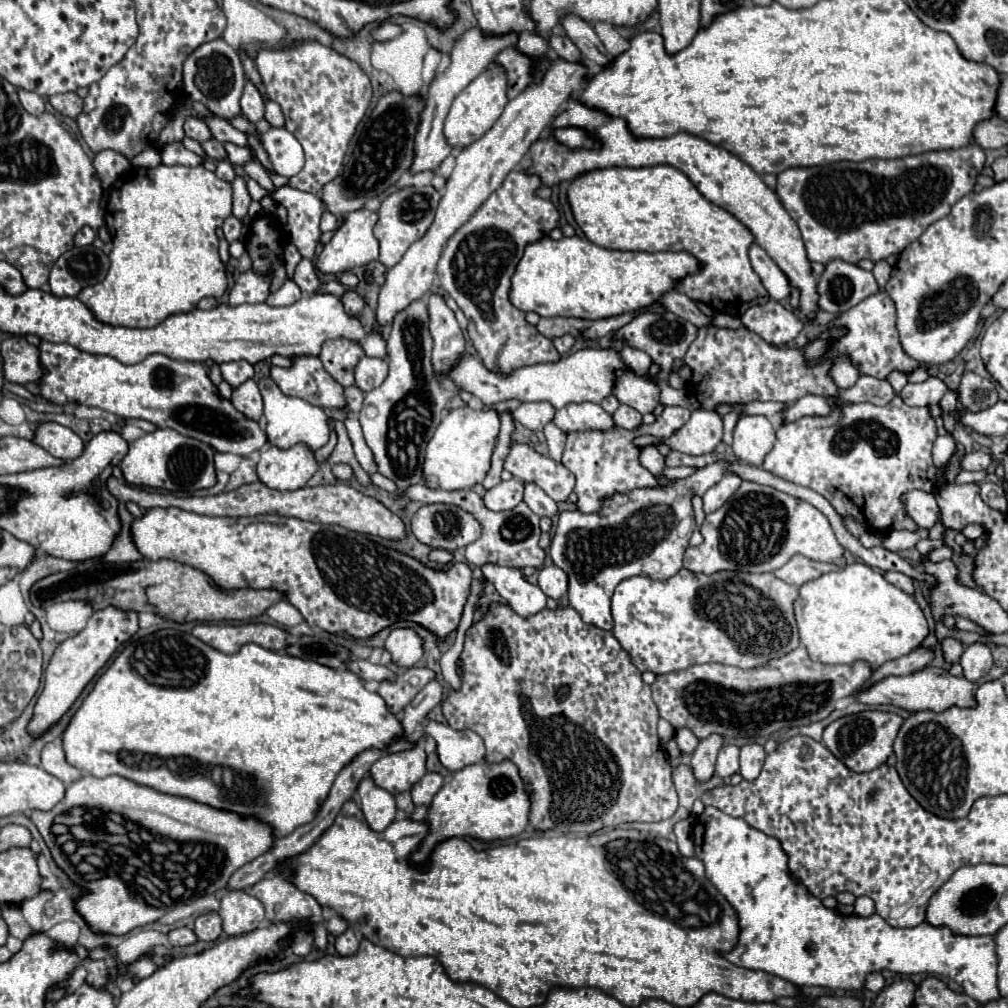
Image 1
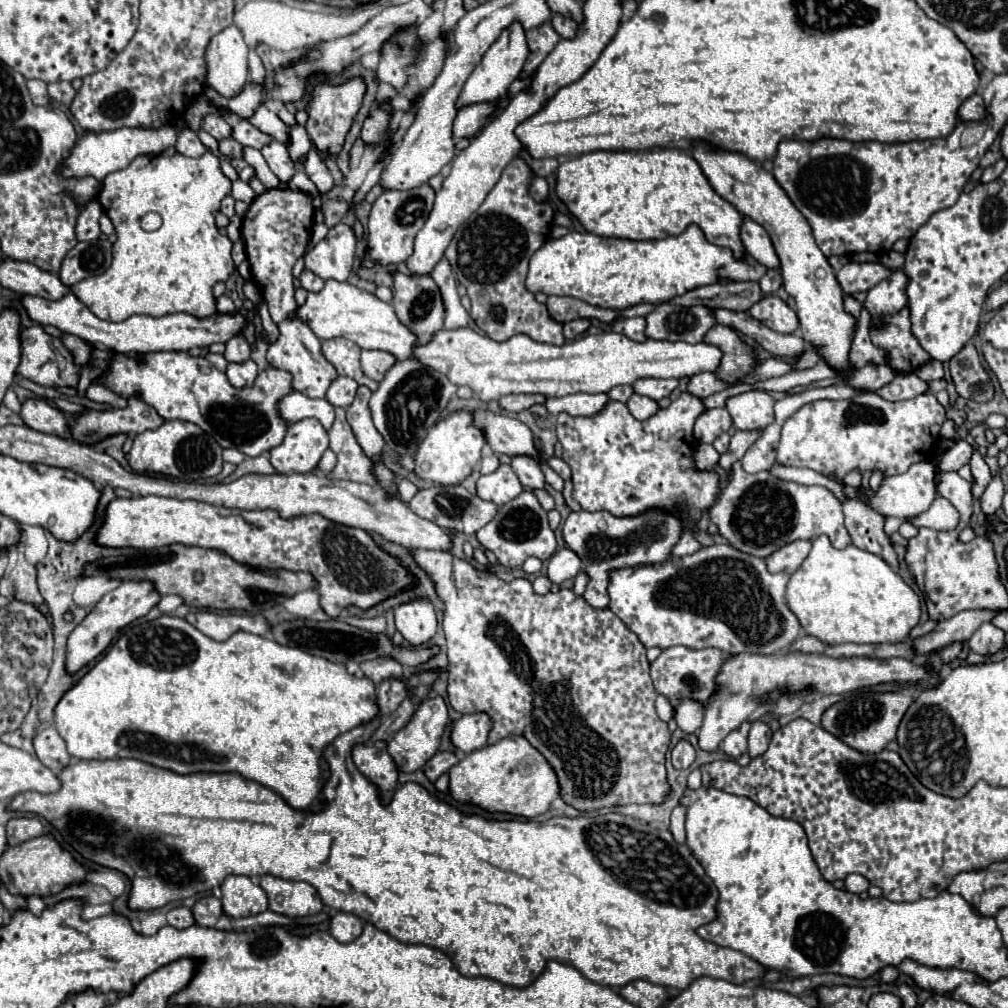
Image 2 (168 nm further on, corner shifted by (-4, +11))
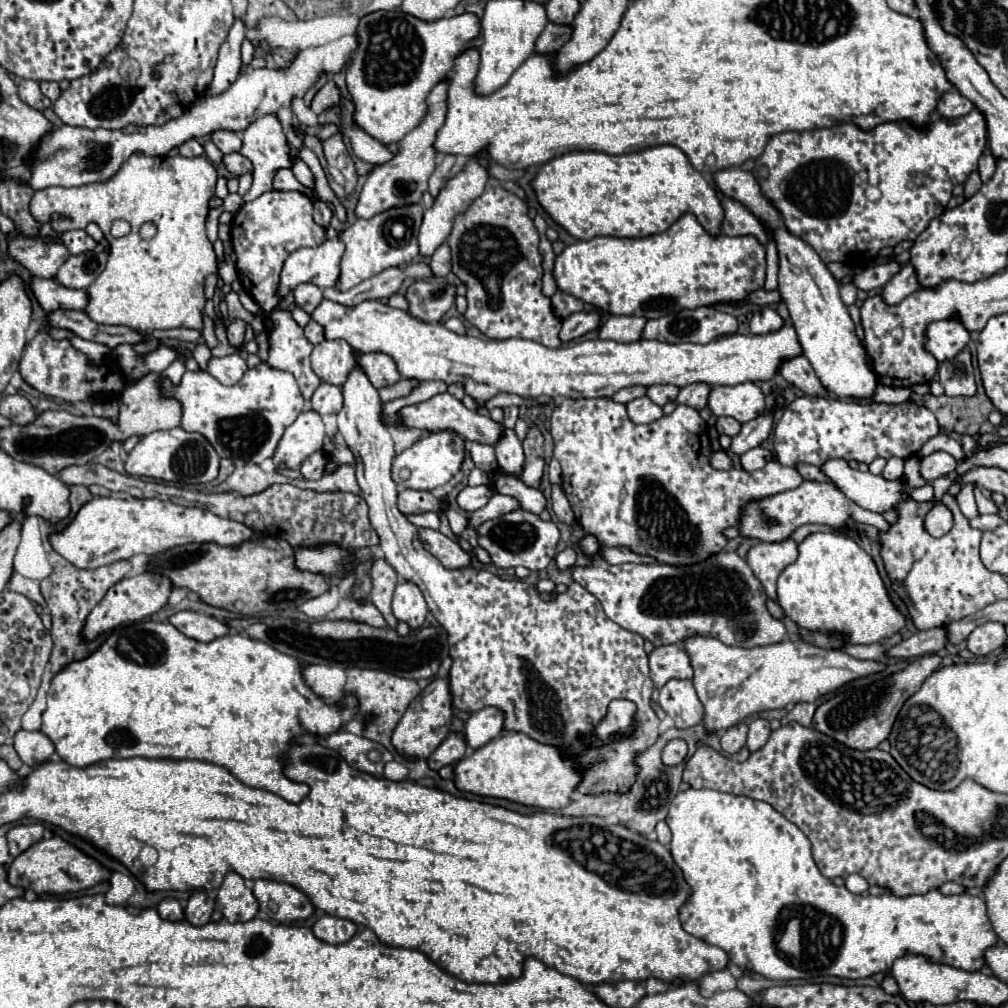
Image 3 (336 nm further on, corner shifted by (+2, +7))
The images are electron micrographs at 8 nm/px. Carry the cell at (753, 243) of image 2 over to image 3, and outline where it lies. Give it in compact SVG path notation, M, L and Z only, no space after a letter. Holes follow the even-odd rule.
M719 194L721 204L725 208L725 220L721 226L721 232L727 236L755 236L759 244L767 244L767 234L761 226L761 222L745 208L741 206L737 200L725 198L723 194Z

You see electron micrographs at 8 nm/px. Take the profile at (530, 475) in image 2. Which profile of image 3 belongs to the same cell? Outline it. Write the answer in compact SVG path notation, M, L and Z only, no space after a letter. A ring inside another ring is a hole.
M505 430L503 438L495 444L495 452L497 452L499 468L505 474L519 476L523 472L525 452L523 452L523 446L521 446L521 440L515 436L513 430Z

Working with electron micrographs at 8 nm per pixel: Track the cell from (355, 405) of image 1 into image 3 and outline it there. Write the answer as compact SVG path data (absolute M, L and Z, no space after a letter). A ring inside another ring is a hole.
M321 382L311 398L311 408L319 414L337 414L343 408L341 388Z

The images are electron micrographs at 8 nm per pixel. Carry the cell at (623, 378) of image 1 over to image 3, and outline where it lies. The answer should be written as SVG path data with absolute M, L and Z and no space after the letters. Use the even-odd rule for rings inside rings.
M665 384L665 386L649 386L647 388L647 398L651 398L659 406L675 400L677 394L679 394L679 388L677 386L671 386L671 384Z

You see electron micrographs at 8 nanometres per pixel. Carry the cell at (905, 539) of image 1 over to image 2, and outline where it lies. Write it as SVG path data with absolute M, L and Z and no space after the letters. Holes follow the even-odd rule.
M937 496L927 512L913 518L913 524L917 528L925 526L933 530L953 530L959 524L959 514L949 500Z

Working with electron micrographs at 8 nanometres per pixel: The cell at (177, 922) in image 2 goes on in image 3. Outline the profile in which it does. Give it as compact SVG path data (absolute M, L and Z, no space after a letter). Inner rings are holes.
M163 900L157 906L157 912L163 920L171 920L171 922L181 922L183 920L183 908L177 900Z

